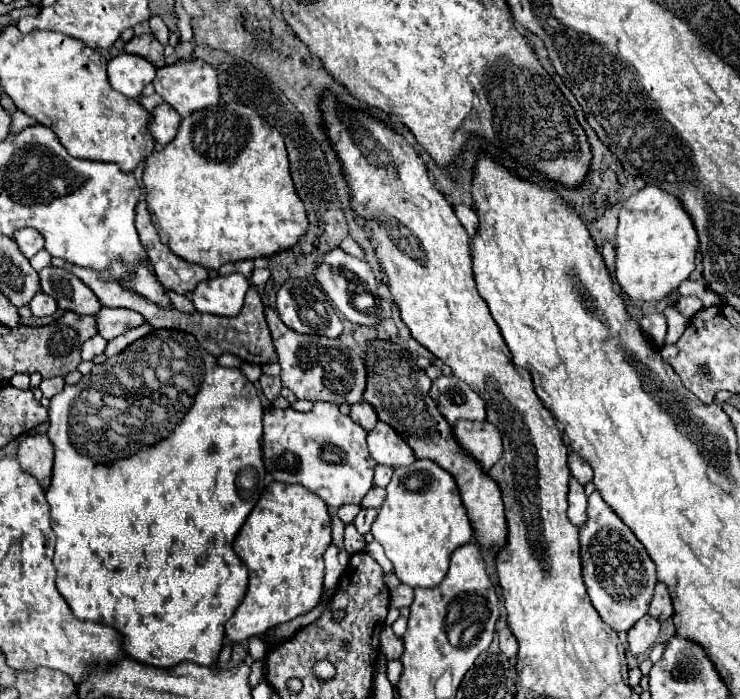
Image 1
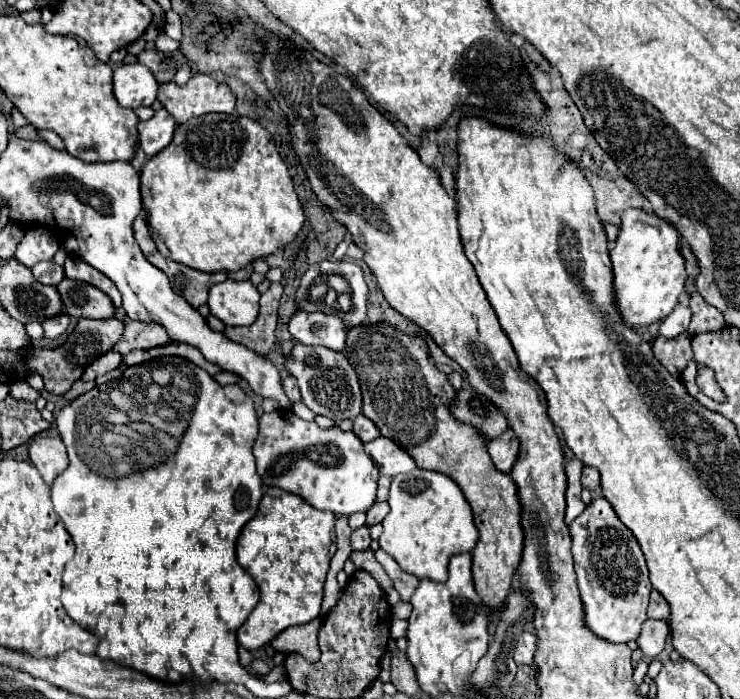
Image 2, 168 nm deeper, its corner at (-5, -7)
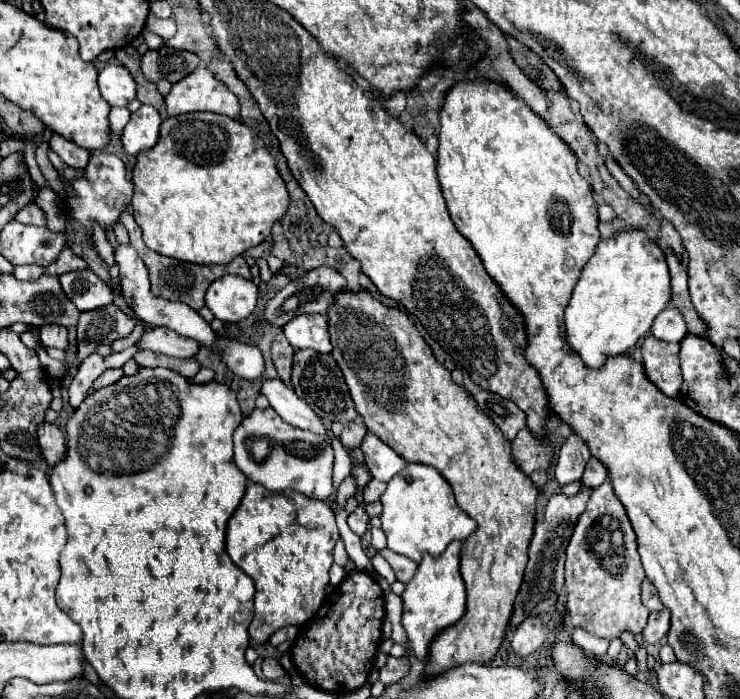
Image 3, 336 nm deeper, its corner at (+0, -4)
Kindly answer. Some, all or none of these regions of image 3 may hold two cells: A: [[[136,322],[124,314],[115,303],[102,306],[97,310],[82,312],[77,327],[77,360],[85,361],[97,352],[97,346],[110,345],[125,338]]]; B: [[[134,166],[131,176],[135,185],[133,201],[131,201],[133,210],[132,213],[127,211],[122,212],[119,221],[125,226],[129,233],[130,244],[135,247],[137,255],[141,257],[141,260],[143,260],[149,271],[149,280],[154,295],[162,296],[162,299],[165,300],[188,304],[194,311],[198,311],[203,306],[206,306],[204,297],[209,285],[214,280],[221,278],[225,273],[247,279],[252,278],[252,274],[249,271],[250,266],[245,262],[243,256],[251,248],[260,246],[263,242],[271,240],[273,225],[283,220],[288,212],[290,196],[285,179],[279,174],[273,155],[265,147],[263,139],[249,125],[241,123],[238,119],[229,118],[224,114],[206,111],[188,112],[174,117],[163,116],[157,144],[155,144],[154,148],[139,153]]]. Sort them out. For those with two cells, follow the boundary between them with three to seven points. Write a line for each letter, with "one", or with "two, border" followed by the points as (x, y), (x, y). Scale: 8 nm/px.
A: one
B: two, border (132, 213), (144, 243), (163, 255), (205, 265), (225, 264), (236, 255), (243, 255)

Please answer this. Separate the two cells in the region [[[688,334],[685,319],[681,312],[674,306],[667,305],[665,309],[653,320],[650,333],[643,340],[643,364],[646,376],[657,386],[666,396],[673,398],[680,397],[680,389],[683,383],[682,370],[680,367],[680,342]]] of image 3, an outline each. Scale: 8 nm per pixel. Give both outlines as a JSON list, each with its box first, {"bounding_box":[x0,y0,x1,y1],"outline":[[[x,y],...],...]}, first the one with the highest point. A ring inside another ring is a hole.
[{"bounding_box":[649,305,688,343],"outline":[[[667,305],[653,320],[649,334],[664,342],[680,343],[688,331],[681,312],[674,306]]]},{"bounding_box":[642,334,683,397],"outline":[[[647,334],[642,345],[646,376],[666,396],[680,397],[683,383],[680,367],[680,343],[664,342]]]}]

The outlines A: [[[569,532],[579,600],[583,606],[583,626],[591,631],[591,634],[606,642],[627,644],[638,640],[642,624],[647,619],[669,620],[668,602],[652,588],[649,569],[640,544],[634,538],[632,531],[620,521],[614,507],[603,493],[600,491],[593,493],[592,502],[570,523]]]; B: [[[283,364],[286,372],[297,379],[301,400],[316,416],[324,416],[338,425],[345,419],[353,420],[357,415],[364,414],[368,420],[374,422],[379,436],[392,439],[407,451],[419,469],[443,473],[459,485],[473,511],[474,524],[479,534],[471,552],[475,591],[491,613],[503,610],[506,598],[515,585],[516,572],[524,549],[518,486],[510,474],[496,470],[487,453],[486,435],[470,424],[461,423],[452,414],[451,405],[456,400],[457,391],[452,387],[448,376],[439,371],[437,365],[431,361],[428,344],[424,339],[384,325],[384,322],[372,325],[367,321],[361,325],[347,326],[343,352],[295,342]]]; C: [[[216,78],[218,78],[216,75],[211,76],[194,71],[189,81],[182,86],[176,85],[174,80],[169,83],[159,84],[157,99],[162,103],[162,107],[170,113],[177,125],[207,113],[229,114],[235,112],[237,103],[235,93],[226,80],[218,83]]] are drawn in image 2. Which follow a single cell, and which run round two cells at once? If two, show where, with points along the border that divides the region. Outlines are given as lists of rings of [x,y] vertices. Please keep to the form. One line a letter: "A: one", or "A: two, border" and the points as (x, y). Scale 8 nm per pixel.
A: two, border (652, 589), (648, 595), (646, 610), (646, 614), (649, 617)
B: two, border (343, 352), (357, 375), (361, 392), (361, 413)
C: one

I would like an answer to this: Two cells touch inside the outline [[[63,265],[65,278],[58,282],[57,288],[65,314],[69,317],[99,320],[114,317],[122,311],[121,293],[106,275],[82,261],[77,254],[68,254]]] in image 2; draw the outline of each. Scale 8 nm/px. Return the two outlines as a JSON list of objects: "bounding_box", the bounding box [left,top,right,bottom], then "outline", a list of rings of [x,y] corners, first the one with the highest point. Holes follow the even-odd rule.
[{"bounding_box":[63,254,122,312],"outline":[[[68,254],[63,265],[65,278],[83,281],[96,288],[101,288],[102,292],[106,292],[106,295],[110,296],[110,300],[117,307],[118,312],[122,311],[121,293],[117,291],[116,285],[106,275],[82,261],[77,254]]]},{"bounding_box":[58,278,118,319],"outline":[[[63,278],[58,282],[65,314],[70,317],[106,319],[118,315],[117,307],[106,292],[90,283]]]}]

